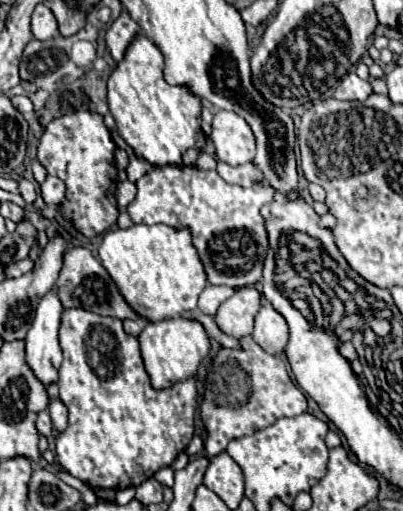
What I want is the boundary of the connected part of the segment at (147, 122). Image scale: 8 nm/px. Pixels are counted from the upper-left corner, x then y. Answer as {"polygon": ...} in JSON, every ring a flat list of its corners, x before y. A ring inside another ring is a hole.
{"polygon":[[143,32,133,38,133,42,125,52,125,58,117,64,117,68,109,76,107,104,115,118,115,128,119,136,135,150,137,156,143,156,155,166,183,164,181,162,183,152,195,146,195,140,201,132,201,110,203,110,201,96,195,96,187,86,171,86,163,80,163,54]]}

